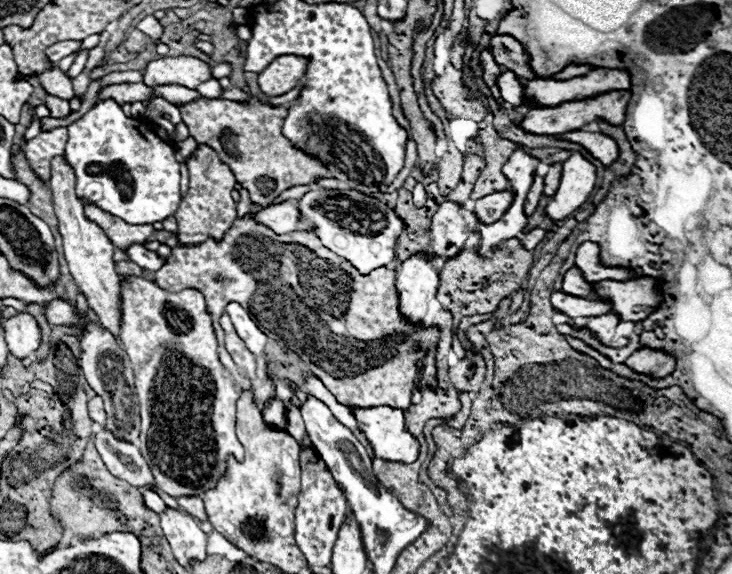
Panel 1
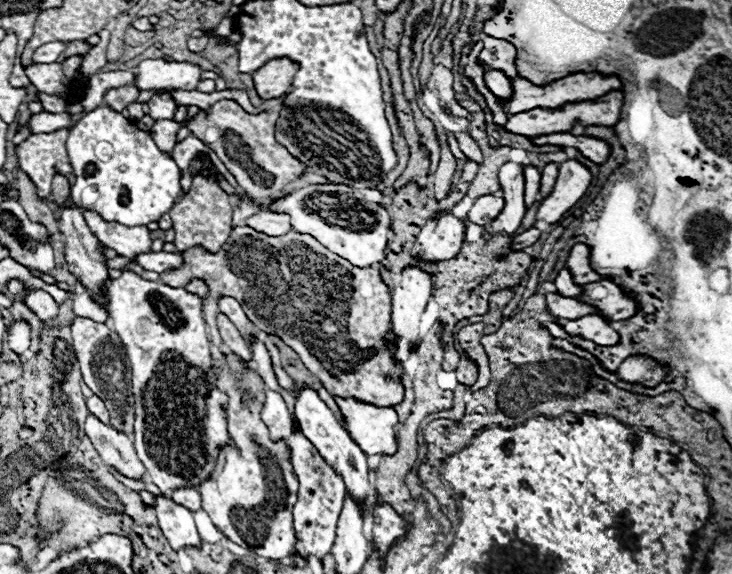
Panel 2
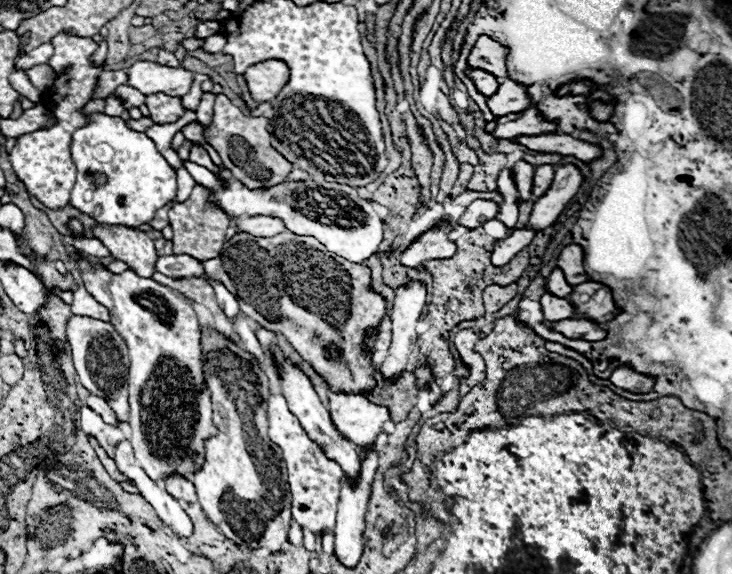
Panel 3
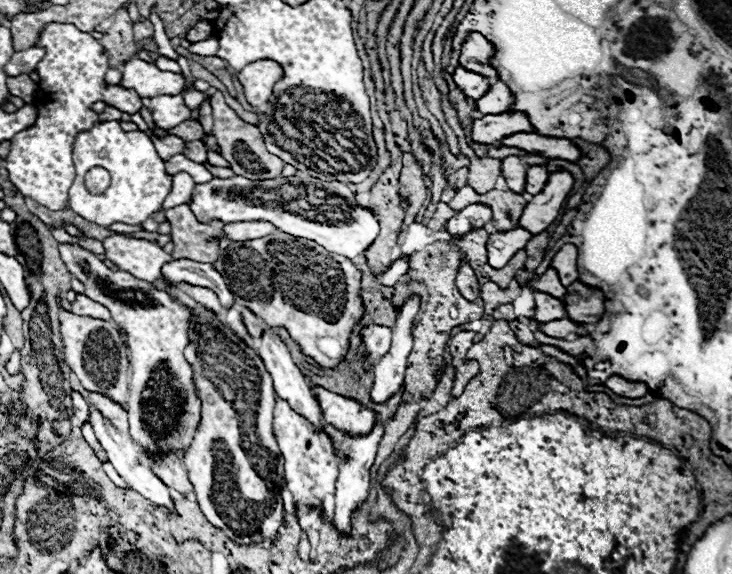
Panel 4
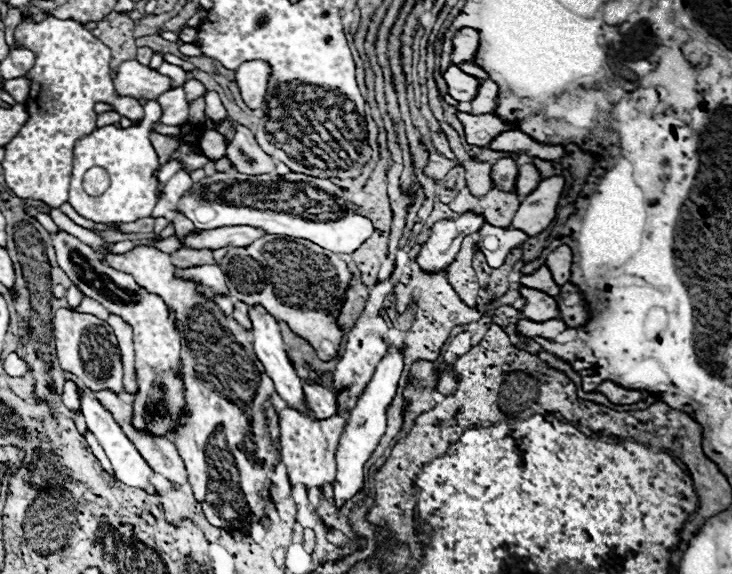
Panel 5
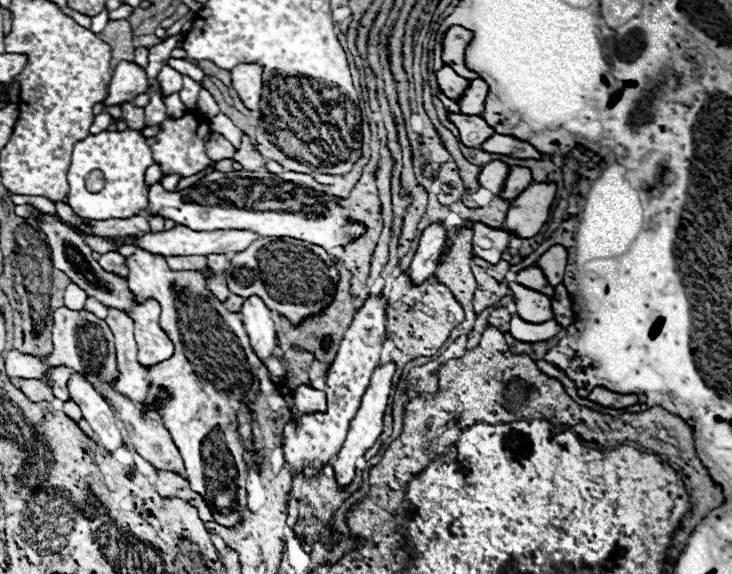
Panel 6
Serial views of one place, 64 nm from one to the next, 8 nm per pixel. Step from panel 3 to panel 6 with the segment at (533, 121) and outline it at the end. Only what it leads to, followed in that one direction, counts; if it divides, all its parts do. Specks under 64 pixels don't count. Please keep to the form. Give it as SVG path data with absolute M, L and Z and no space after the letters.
M448 114L448 120L458 128L458 140L468 148L480 146L480 140L494 134L492 128L486 124L486 120L482 120L480 116Z

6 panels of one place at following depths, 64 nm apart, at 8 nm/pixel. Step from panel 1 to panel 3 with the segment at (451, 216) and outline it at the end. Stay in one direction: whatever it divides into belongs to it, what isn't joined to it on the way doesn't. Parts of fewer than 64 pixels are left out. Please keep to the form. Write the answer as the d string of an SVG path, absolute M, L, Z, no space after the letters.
M446 224L442 228L434 228L426 232L418 242L414 242L400 258L400 264L406 268L418 268L422 260L452 256L456 246L446 238L446 234L454 228L454 224Z

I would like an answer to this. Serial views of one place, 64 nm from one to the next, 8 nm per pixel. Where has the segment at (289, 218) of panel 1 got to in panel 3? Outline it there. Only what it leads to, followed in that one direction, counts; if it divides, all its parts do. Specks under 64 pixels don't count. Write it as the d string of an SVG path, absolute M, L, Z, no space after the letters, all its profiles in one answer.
M242 216L240 220L236 220L236 230L238 232L248 232L252 236L276 236L280 232L284 232L284 224L282 220L270 218L270 216Z

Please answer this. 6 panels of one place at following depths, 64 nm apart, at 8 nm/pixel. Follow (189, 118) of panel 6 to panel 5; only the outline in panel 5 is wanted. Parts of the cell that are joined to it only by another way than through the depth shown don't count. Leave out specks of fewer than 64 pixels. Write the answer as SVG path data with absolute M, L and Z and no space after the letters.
M196 126L192 132L184 134L184 136L174 136L178 140L178 150L170 156L170 160L180 160L182 162L182 170L184 172L192 172L198 168L204 168L208 164L208 158L200 152L198 148L198 140L202 136L202 128Z

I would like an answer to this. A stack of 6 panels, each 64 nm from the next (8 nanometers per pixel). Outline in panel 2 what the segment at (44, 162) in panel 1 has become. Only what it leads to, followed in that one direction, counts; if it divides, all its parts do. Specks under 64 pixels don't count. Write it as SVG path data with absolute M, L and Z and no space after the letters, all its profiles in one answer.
M72 126L48 134L30 134L16 146L20 170L32 180L38 196L44 200L50 200L52 196L52 178L56 174L66 176L70 186L74 184L74 170L66 152L70 128Z

